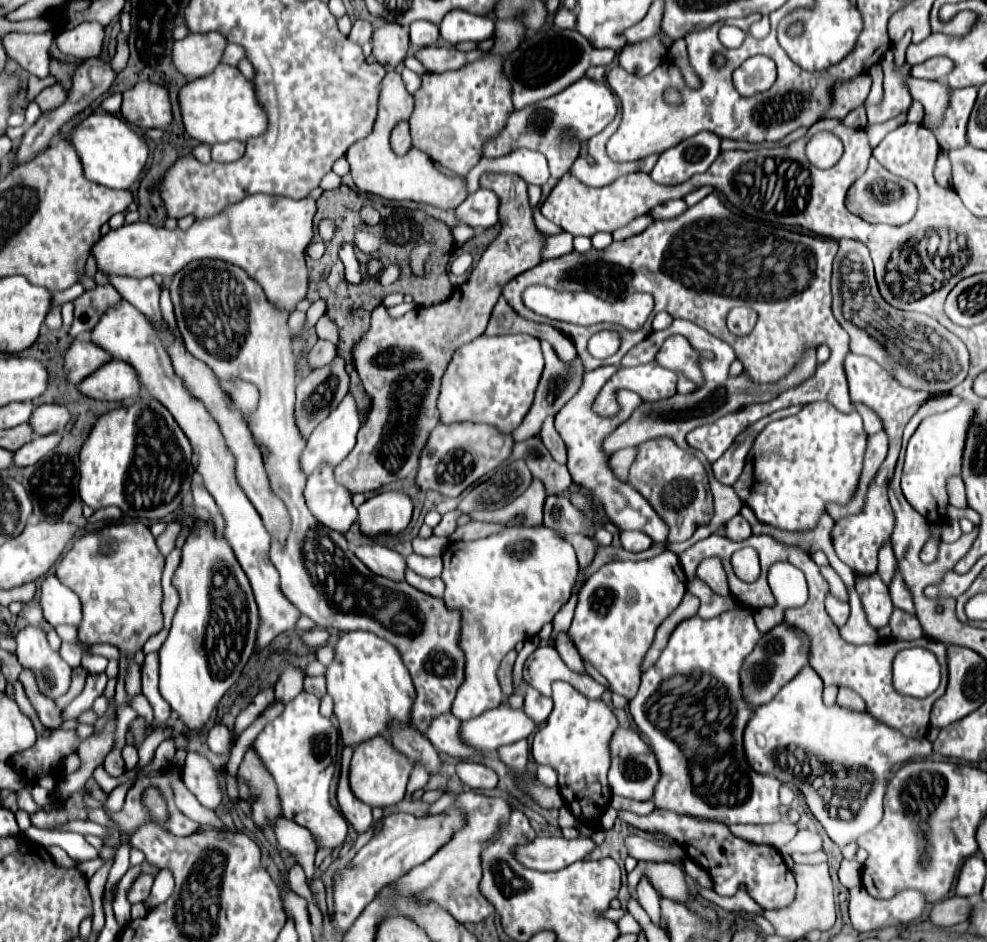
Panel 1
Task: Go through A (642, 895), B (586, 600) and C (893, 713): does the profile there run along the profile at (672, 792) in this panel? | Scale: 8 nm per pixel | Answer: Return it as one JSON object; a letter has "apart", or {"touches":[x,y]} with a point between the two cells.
{"A":"apart","B":{"touches":[638,687]},"C":{"touches":[745,607]}}

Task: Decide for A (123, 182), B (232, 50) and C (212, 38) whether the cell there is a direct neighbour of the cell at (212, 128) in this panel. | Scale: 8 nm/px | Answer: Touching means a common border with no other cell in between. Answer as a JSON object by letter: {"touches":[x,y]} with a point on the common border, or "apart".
{"A":"apart","B":{"touches":[229,64]},"C":{"touches":[205,75]}}

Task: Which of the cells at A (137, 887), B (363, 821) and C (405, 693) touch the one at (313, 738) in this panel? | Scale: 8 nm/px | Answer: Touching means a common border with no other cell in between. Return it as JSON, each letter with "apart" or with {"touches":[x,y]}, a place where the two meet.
{"A":"apart","B":{"touches":[343,817]},"C":{"touches":[338,735]}}

